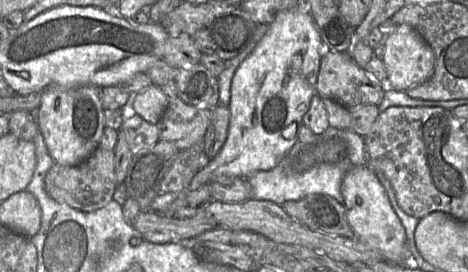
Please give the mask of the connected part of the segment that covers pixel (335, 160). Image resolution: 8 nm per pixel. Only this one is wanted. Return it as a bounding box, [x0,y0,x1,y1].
[247,126,367,205]

